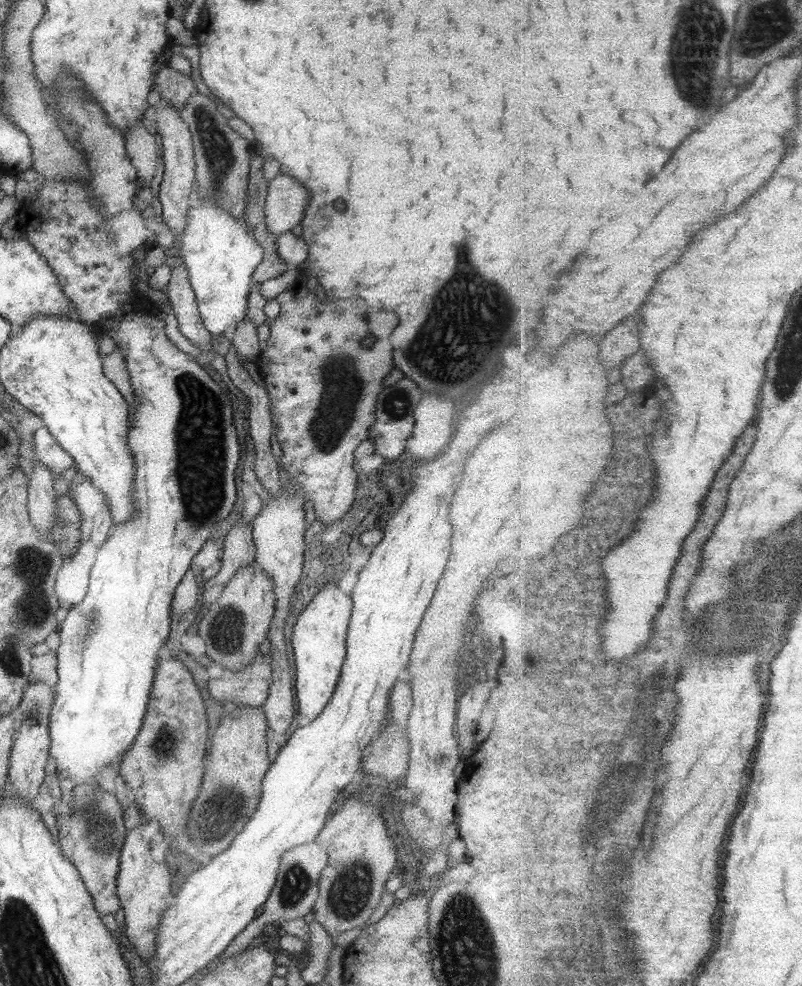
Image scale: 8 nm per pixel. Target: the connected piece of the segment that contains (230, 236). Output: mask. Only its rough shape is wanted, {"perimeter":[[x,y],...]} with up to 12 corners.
{"perimeter":[[194,197],[178,244],[205,330],[246,318],[262,248]]}

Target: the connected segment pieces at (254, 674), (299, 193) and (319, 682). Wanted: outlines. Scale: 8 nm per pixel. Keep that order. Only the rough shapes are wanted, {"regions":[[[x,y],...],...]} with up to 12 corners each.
{"regions":[[[272,652],[239,672],[209,678],[212,702],[260,708],[272,681]],[[280,173],[267,183],[264,221],[278,237],[299,224],[308,194]],[[327,582],[293,625],[297,712],[325,708],[352,600]]]}

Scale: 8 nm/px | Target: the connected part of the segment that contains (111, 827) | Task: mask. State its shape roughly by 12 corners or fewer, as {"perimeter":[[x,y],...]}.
{"perimeter":[[115,796],[55,815],[58,846],[102,917],[120,908],[127,831]]}

